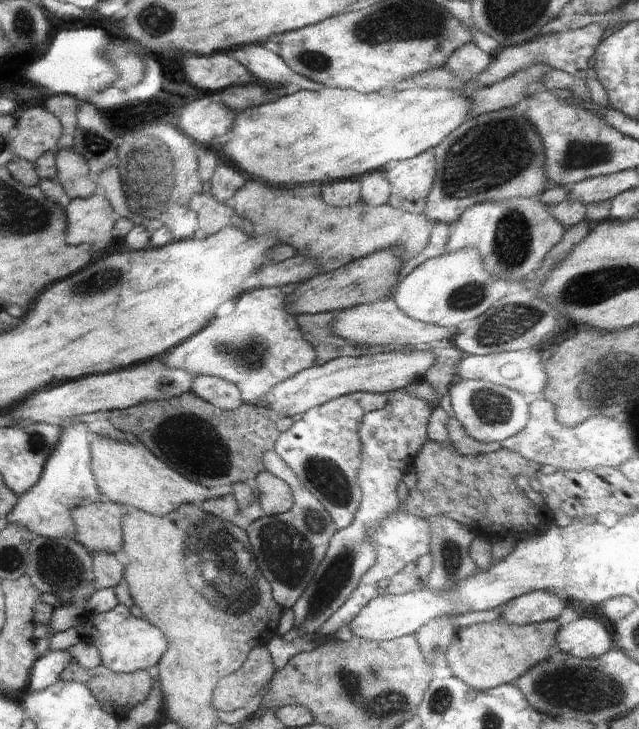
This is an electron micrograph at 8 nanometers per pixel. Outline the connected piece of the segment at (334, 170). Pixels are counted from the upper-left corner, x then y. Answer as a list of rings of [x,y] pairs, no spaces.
[[[322,88],[320,92],[296,92],[276,98],[258,108],[250,108],[238,114],[234,124],[234,140],[224,146],[236,166],[244,172],[258,176],[270,184],[322,184],[332,180],[348,180],[372,170],[380,170],[392,160],[406,160],[422,154],[424,150],[440,144],[452,130],[464,124],[472,116],[474,102],[462,96],[460,90],[442,88],[416,88],[396,90],[390,96],[382,94],[358,94],[342,88]]]

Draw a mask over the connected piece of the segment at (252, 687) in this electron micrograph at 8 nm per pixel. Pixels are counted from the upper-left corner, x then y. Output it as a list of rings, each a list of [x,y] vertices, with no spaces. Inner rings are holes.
[[[256,646],[247,654],[245,663],[232,674],[221,678],[212,692],[216,710],[236,710],[249,704],[250,699],[275,673],[274,662],[266,646]]]

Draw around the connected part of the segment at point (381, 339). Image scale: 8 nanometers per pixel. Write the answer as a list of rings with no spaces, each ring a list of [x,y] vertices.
[[[392,299],[387,301],[376,301],[345,309],[344,311],[334,311],[333,331],[350,342],[357,345],[366,346],[369,349],[388,349],[389,347],[410,348],[416,344],[428,344],[433,340],[443,340],[445,343],[452,343],[459,328],[439,327],[430,323],[425,323],[409,316],[406,316]]]

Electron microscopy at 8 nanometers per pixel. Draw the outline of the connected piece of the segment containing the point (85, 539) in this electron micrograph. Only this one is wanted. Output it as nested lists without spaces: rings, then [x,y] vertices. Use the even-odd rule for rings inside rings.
[[[81,504],[70,511],[75,524],[74,539],[88,550],[120,550],[122,548],[122,528],[120,520],[132,506],[124,504]]]

